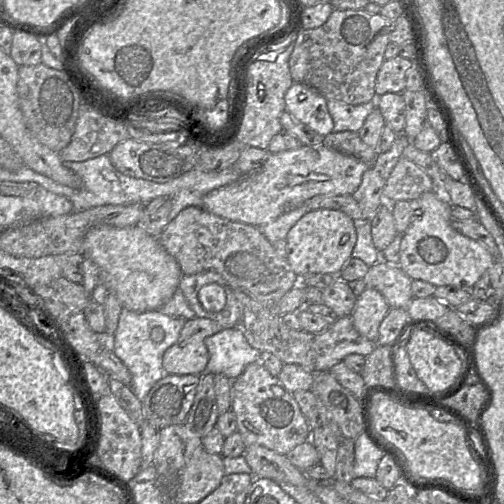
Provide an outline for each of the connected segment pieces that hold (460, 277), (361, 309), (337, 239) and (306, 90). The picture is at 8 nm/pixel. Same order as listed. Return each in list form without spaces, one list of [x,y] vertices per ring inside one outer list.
[[[439,190],[422,194],[418,198],[422,215],[414,219],[401,235],[399,267],[412,279],[438,286],[454,286],[471,290],[480,277],[495,262],[485,246],[452,227],[451,204]]]
[[[367,287],[357,297],[350,317],[354,327],[362,336],[376,341],[379,326],[390,308],[385,297],[377,289]]]
[[[339,210],[308,211],[289,230],[285,240],[285,260],[300,279],[320,273],[338,275],[352,257],[357,240],[355,222]]]
[[[293,83],[285,96],[285,111],[305,126],[326,136],[333,130],[333,120],[327,109],[327,99],[316,89]]]

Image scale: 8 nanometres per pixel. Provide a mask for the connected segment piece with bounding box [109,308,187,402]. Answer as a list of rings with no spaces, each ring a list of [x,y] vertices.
[[[122,309],[117,329],[109,339],[109,344],[114,354],[130,371],[132,376],[130,387],[141,402],[165,374],[163,355],[178,340],[185,321],[187,320],[163,314],[159,310],[137,313]]]

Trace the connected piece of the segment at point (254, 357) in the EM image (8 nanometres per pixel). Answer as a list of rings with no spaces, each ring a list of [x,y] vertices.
[[[241,327],[223,329],[205,339],[209,360],[206,372],[223,374],[234,381],[251,363],[260,362],[261,352],[253,348]]]

